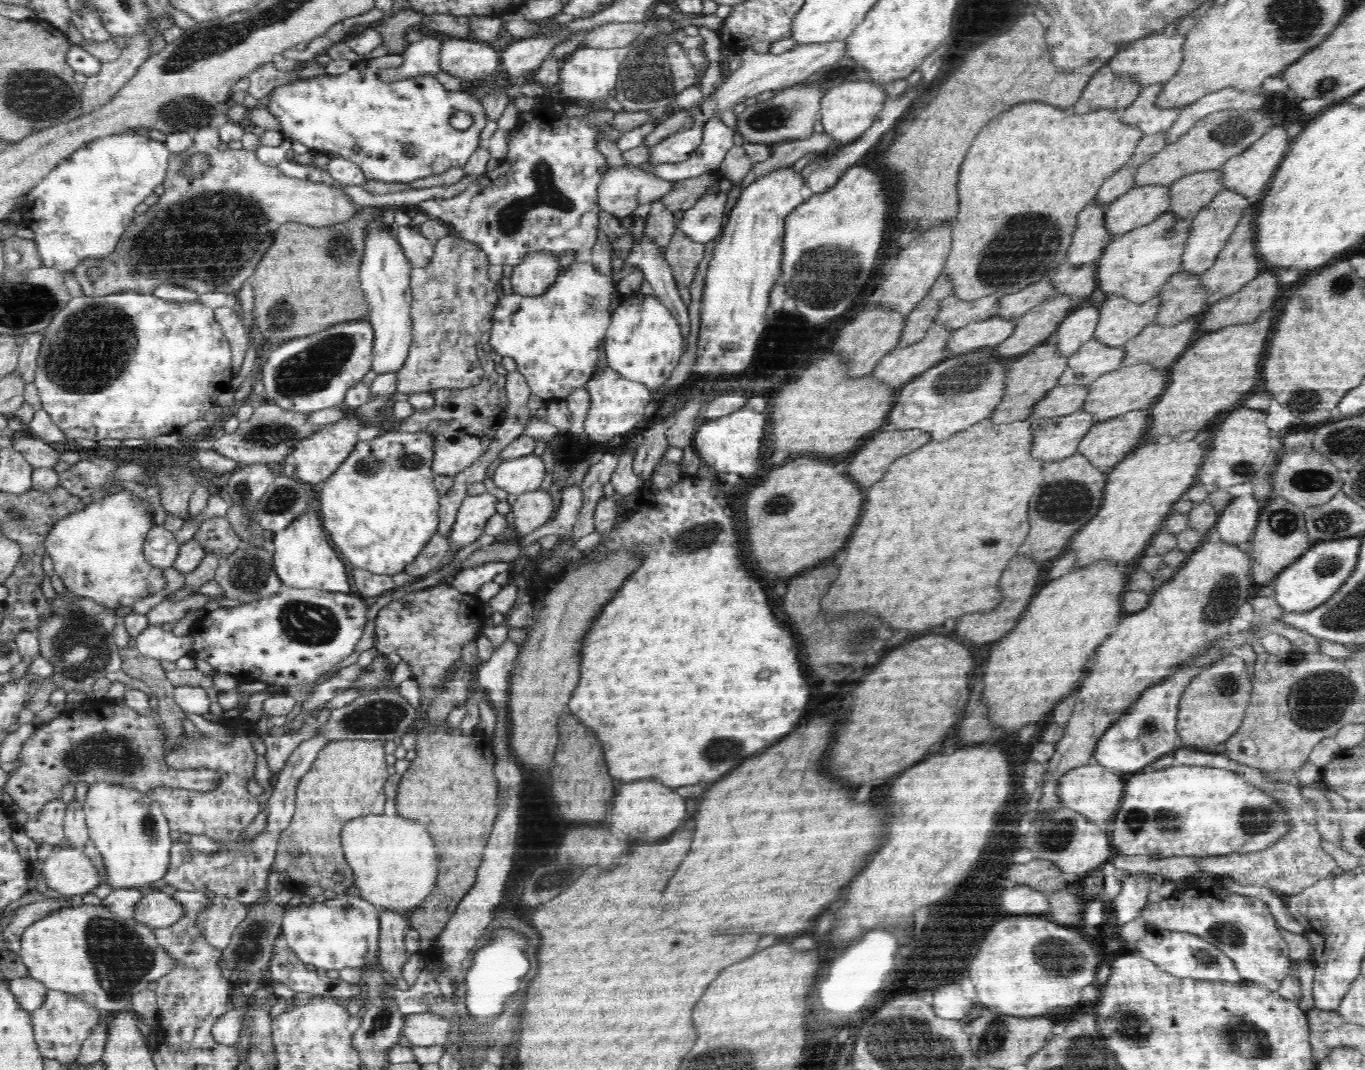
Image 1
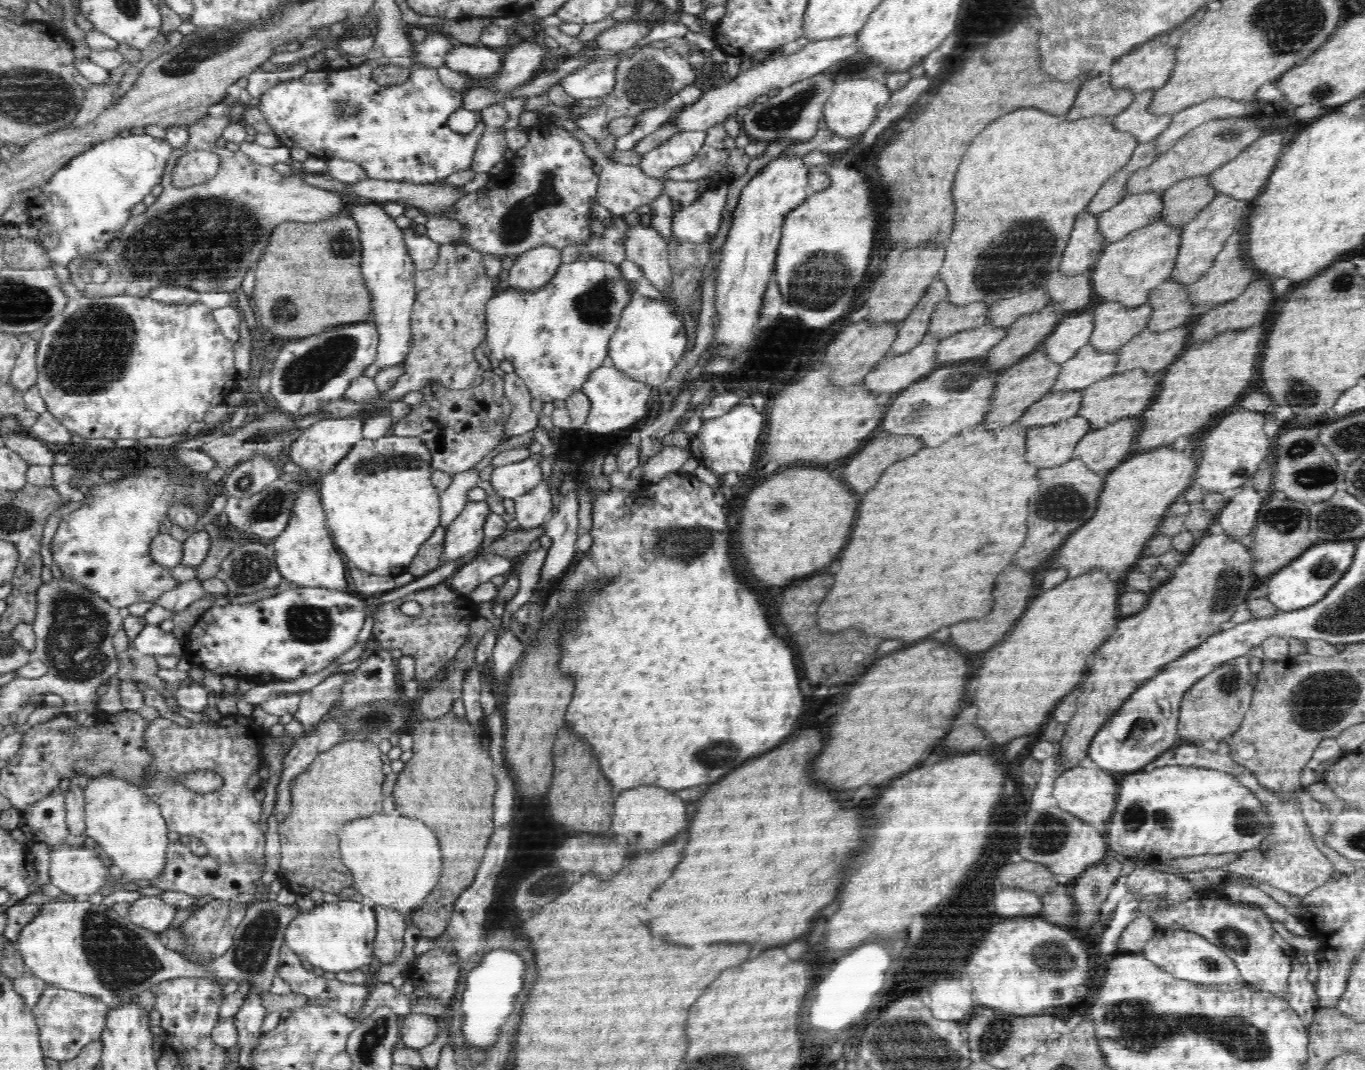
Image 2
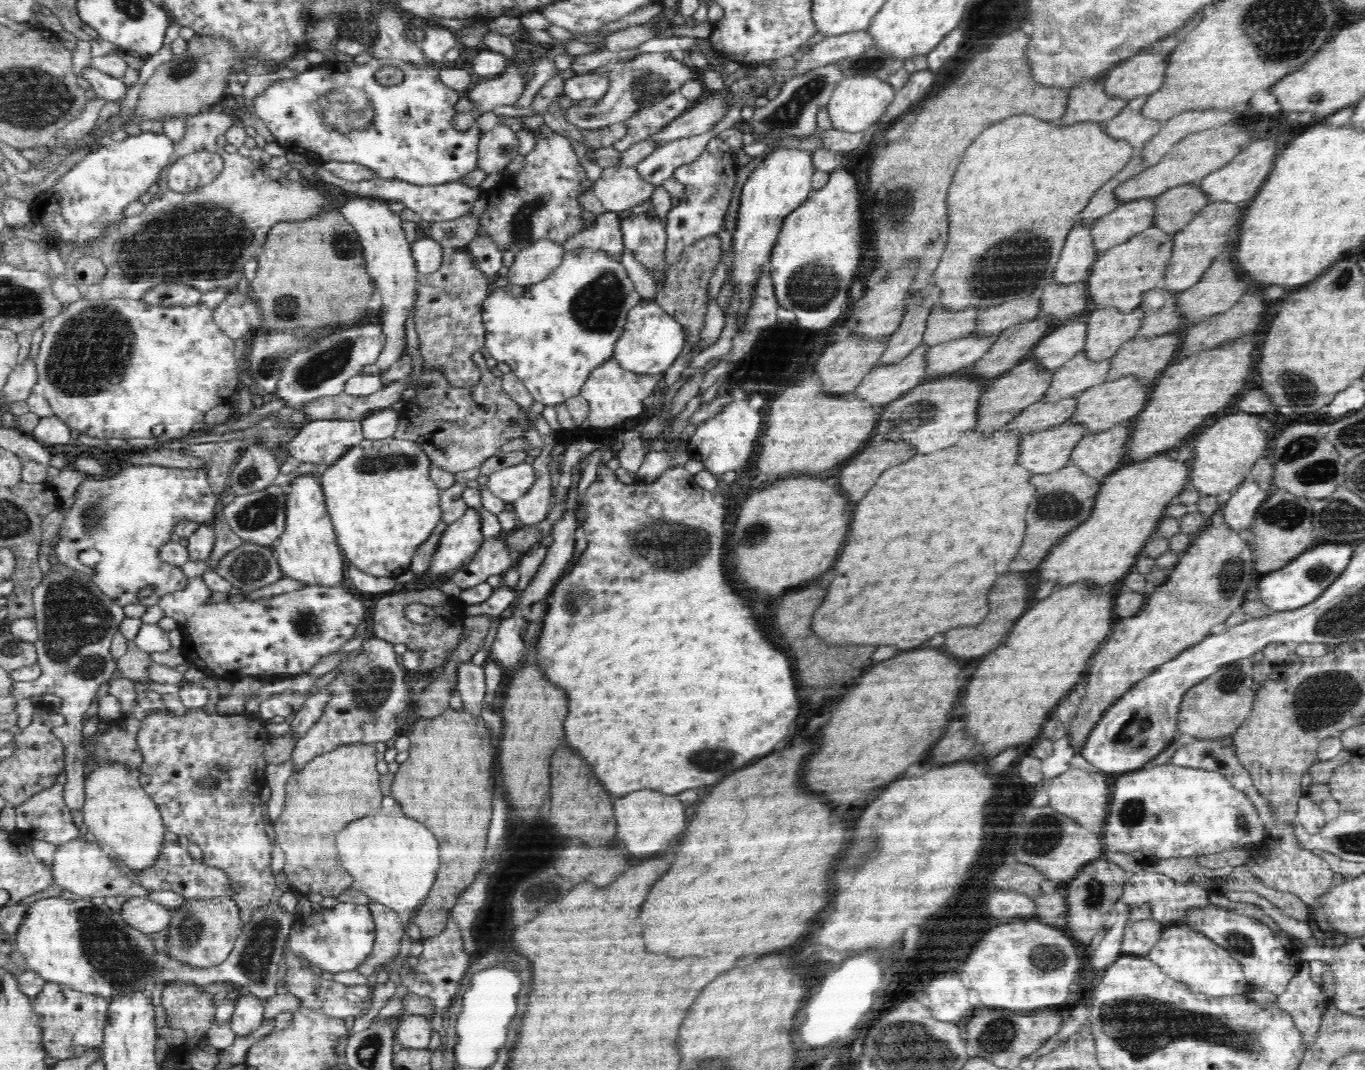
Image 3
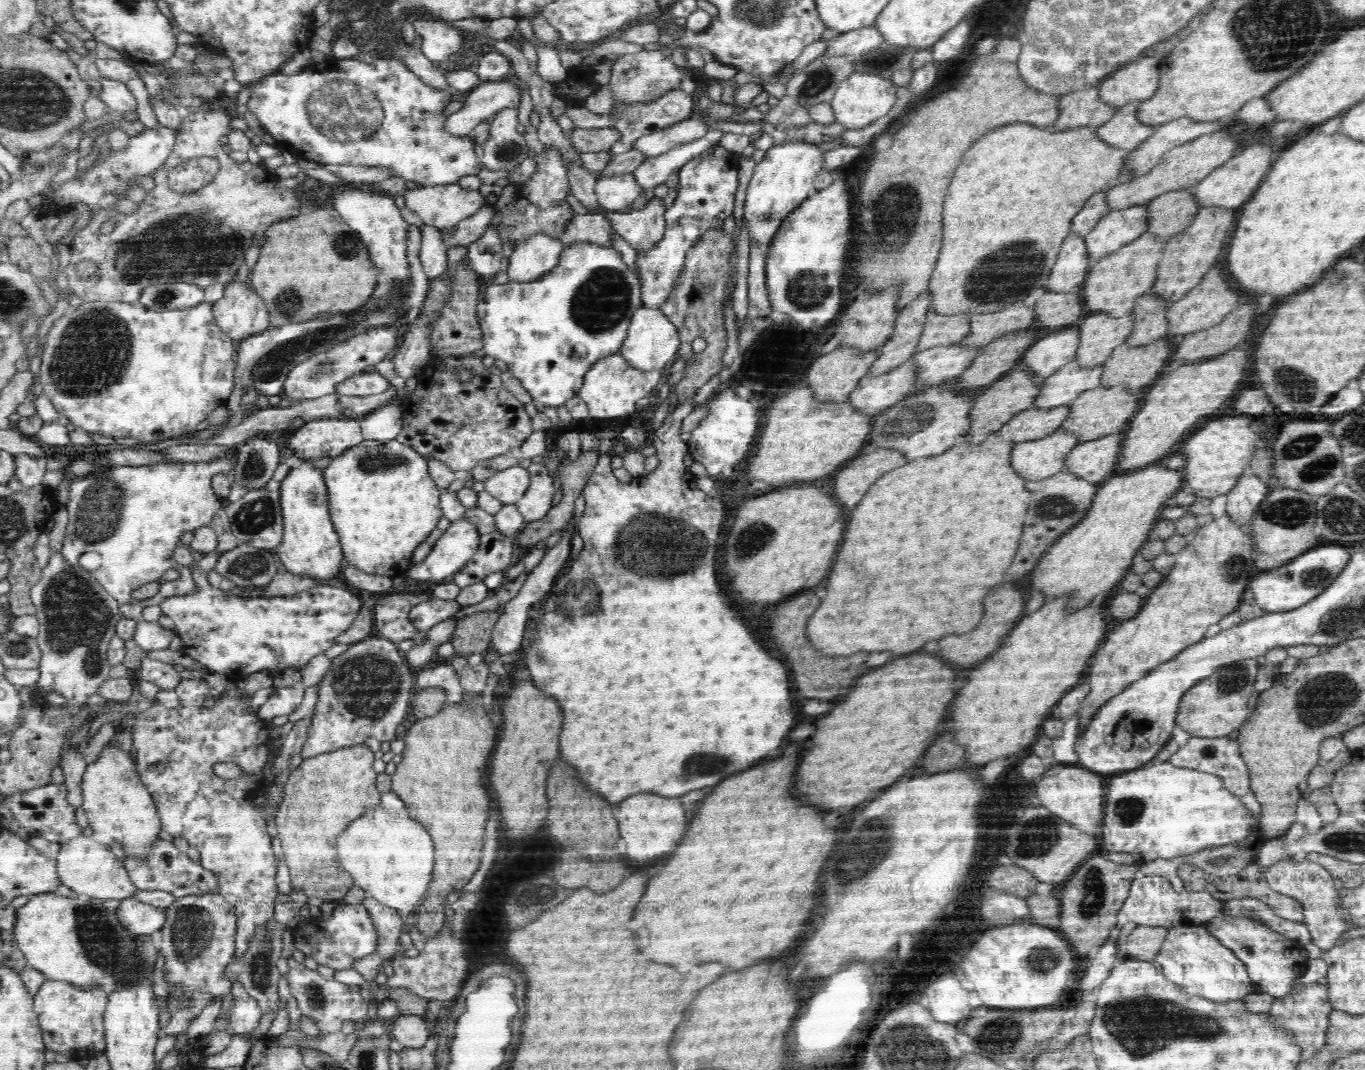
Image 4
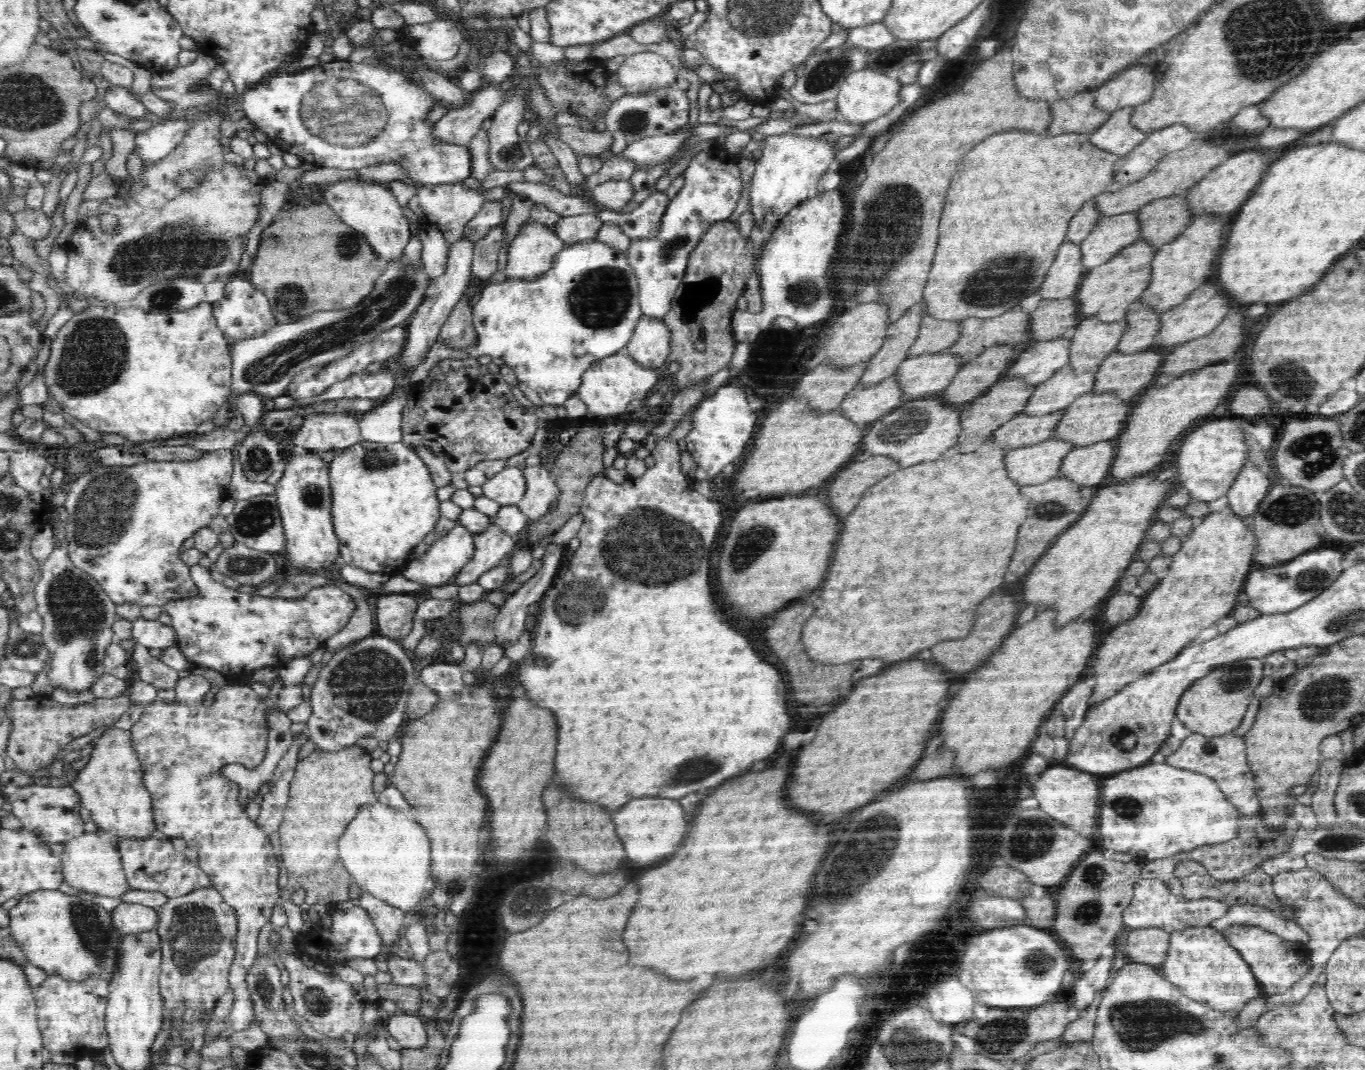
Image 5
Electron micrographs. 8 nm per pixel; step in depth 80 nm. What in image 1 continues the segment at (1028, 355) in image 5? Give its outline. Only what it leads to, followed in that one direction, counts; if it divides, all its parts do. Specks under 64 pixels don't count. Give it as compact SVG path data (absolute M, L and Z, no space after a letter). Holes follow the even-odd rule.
M1094 306L1077 307L1049 338L1060 356L1072 356L1085 342L1093 338L1099 321L1099 309Z

